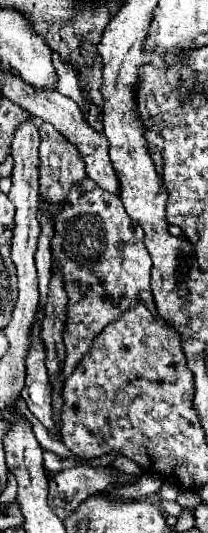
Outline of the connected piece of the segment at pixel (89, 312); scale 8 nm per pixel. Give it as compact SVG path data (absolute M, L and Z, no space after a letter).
M92 180L76 182L66 200L54 214L52 260L58 264L68 294L68 310L64 324L66 360L62 362L62 378L74 372L74 366L90 352L94 338L124 312L132 310L142 290L150 290L152 258L144 246L144 230L132 220L118 194L110 194L96 186Z

